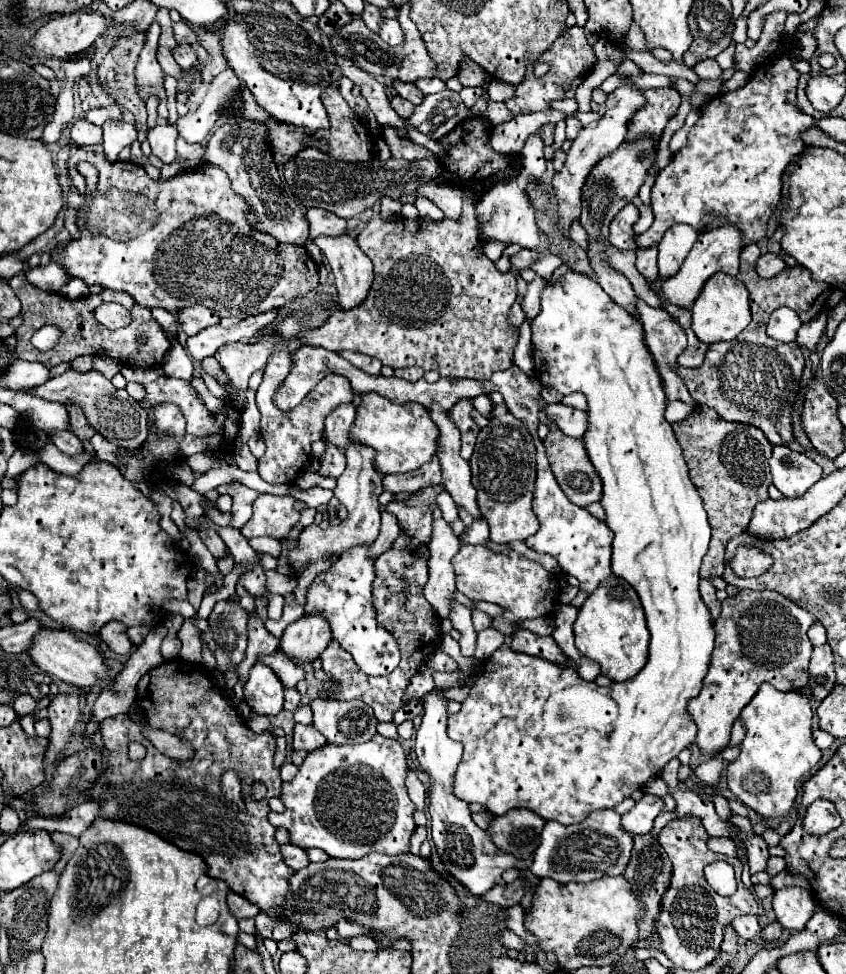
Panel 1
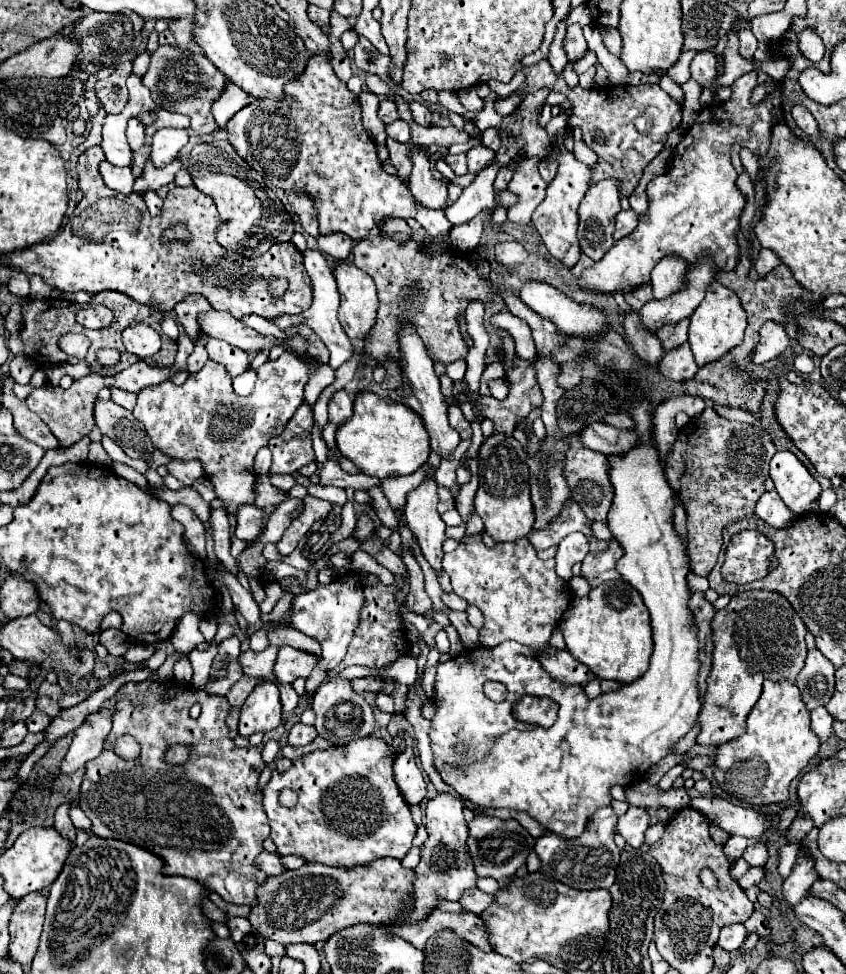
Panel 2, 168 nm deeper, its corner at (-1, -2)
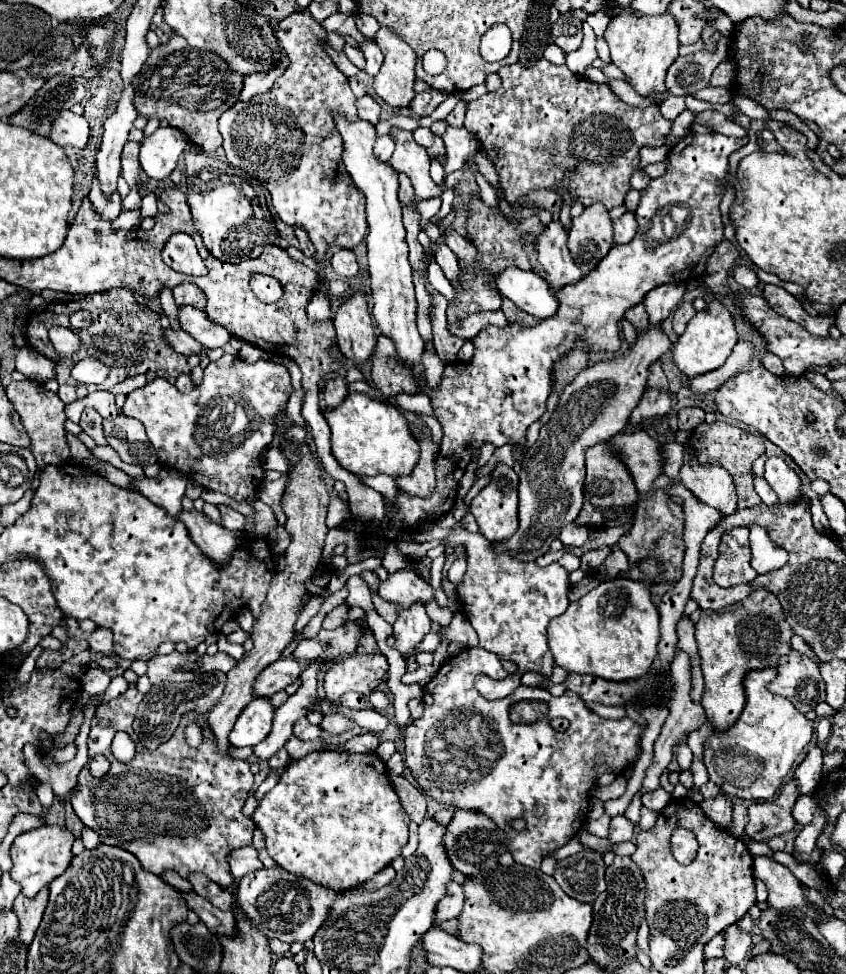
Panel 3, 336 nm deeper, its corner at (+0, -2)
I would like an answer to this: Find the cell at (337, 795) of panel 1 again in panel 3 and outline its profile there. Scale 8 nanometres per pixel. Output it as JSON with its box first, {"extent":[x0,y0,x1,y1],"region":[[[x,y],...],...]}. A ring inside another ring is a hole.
{"extent":[254,750,410,892],"region":[[[322,750],[292,762],[254,812],[254,822],[266,836],[270,858],[286,872],[322,884],[334,892],[346,892],[370,880],[400,854],[400,848],[408,840],[410,818],[386,778],[388,770],[376,754]]]}

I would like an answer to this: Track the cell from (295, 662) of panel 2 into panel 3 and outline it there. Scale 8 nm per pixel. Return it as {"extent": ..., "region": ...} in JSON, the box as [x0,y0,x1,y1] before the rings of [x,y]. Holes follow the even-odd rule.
{"extent":[254,658,300,698],"region":[[[280,658],[268,668],[264,668],[254,682],[254,696],[270,698],[274,692],[284,690],[300,676],[300,664],[290,658]]]}

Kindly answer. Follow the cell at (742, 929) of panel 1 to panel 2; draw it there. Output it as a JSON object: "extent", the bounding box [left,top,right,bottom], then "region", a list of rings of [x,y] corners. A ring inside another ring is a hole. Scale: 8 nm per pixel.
{"extent":[717,924,749,952],"region":[[[731,924],[731,926],[727,926],[727,928],[721,930],[717,946],[721,946],[723,950],[729,950],[729,952],[739,950],[741,944],[743,944],[743,940],[747,938],[747,934],[749,932],[747,932],[747,928],[743,924]]]}

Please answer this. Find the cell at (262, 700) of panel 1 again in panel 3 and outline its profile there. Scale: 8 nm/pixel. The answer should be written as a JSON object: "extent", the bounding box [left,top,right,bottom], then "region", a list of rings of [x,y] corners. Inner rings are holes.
{"extent":[230,698,274,748],"region":[[[254,698],[244,712],[238,716],[232,732],[230,732],[230,744],[234,748],[242,746],[256,746],[262,742],[272,728],[274,708],[268,698]]]}

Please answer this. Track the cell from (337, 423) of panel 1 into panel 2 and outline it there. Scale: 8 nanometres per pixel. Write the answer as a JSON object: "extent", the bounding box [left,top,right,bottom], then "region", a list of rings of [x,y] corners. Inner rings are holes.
{"extent":[329,390,353,426],"region":[[[345,390],[335,392],[335,396],[329,402],[329,422],[335,426],[341,426],[353,416],[353,400]]]}

